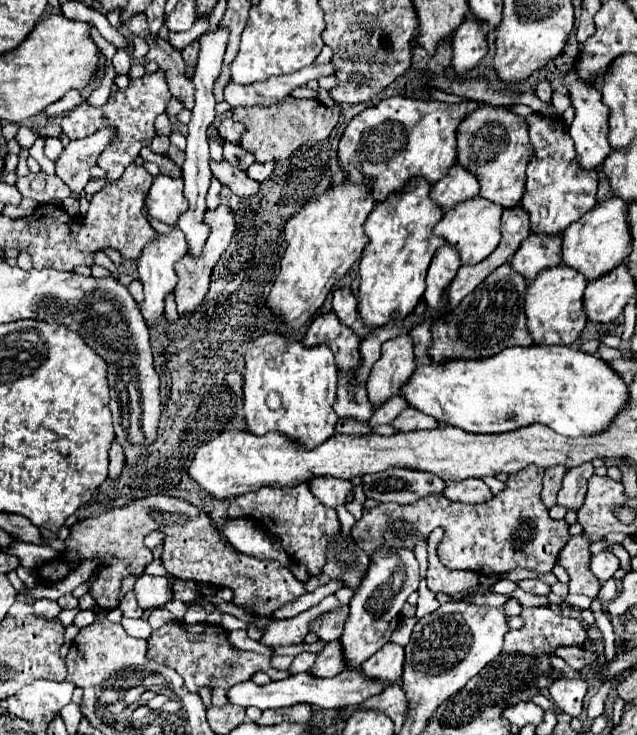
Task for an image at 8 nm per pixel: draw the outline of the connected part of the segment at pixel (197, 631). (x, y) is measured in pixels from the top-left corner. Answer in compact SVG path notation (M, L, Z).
M164 625L158 631L152 633L148 639L148 659L158 661L162 665L172 667L186 683L190 691L198 691L200 687L224 687L230 689L234 683L248 681L256 671L264 671L272 681L286 679L290 673L276 671L270 667L270 657L248 653L248 651L236 651L230 641L228 633L218 625L192 625L192 631L182 625Z

